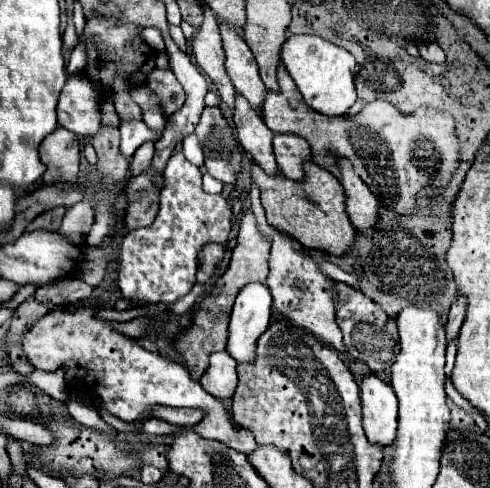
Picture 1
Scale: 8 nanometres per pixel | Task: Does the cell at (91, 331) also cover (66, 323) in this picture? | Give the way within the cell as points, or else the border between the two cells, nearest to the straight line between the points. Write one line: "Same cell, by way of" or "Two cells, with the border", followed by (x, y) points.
Same cell, by way of (79, 327)

